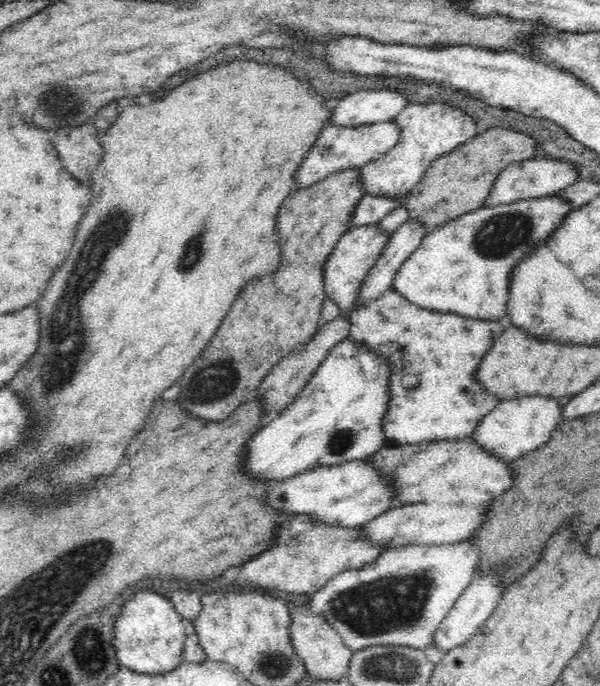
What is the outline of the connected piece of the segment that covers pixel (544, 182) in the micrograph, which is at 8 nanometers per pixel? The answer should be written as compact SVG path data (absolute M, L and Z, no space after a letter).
M540 156L509 164L496 177L485 207L511 204L522 199L540 199L560 193L560 190L578 181L577 170L569 162Z

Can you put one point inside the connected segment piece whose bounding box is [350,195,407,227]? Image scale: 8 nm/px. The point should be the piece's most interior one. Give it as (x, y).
(372, 209)

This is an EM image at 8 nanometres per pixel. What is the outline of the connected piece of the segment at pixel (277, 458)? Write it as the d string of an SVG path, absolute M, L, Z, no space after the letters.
M349 337L339 342L314 371L297 397L250 438L244 470L254 480L282 481L315 470L318 466L334 466L342 462L369 457L389 443L384 436L382 421L389 401L389 362L374 354L361 342Z

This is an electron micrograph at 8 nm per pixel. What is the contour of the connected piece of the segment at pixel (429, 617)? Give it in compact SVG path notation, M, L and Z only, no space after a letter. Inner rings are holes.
M462 540L454 544L444 544L440 546L420 546L419 544L410 544L406 546L398 546L394 549L386 549L382 551L372 562L367 562L357 569L350 569L332 577L320 590L313 592L307 597L306 603L309 611L315 616L321 616L327 623L340 634L344 644L349 646L353 651L362 650L369 646L409 646L418 650L426 650L433 642L433 636L440 622L451 611L455 600L466 590L466 587L472 582L479 561L479 548L471 542L471 540Z

